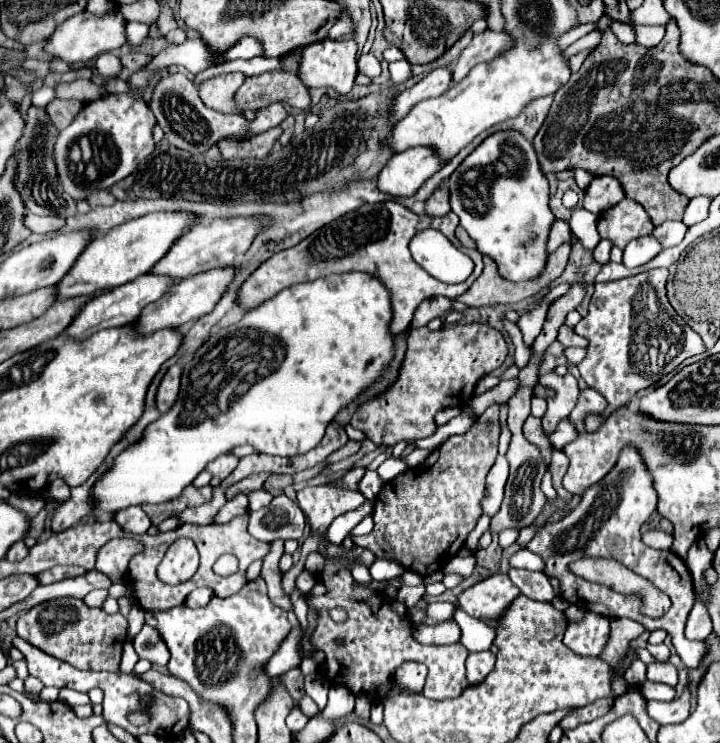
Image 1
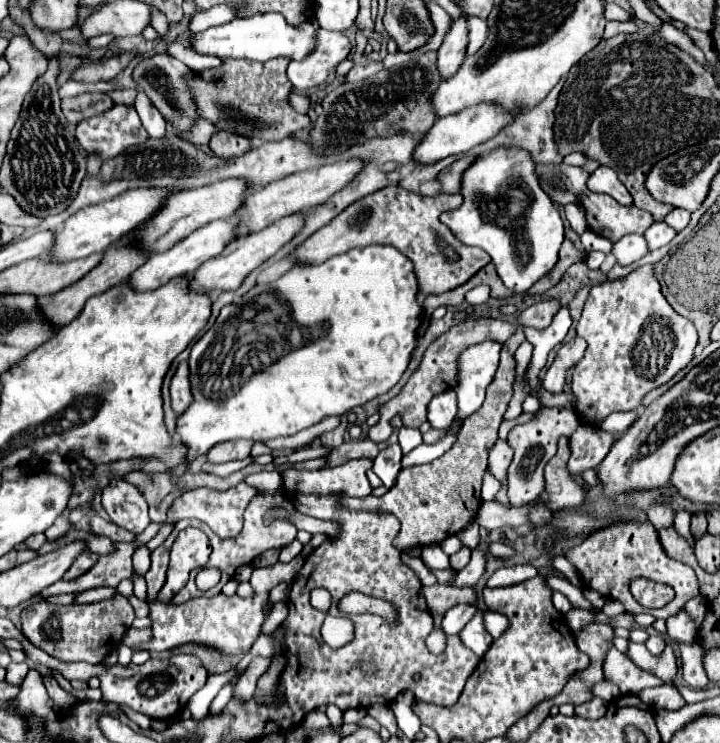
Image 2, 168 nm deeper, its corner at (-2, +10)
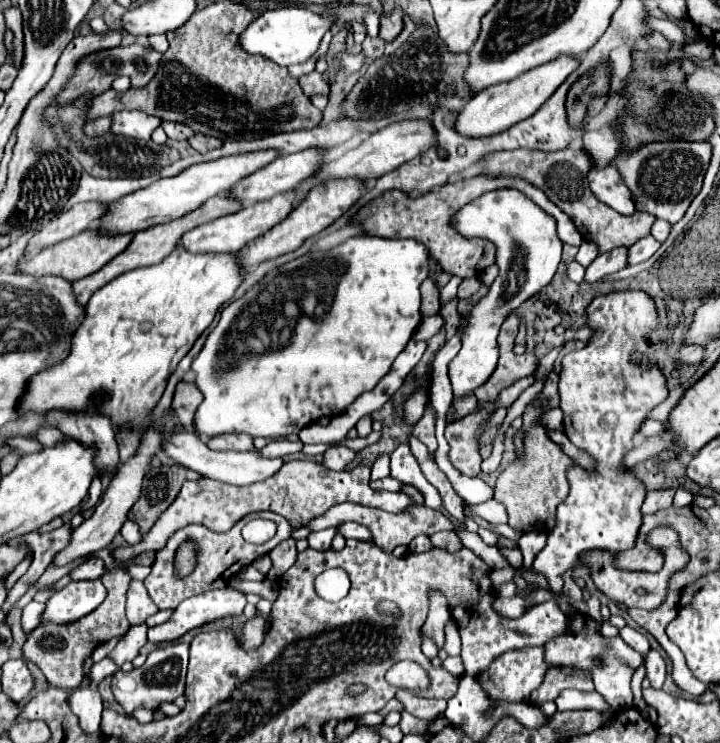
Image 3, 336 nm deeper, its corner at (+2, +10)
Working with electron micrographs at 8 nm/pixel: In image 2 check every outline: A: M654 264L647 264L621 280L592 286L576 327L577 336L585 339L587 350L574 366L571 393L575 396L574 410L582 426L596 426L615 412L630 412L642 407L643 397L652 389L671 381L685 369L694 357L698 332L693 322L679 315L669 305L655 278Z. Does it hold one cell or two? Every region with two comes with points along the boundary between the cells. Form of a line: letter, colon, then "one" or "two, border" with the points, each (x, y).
A: one

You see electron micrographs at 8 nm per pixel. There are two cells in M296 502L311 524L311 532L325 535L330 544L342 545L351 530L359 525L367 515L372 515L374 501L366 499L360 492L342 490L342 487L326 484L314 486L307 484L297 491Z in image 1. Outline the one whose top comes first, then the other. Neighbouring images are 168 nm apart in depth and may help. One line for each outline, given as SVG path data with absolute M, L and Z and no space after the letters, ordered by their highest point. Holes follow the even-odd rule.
M307 484L297 491L296 502L311 524L311 532L325 535L338 515L362 506L366 498L358 491L342 490L342 487L326 484Z
M366 499L362 506L348 511L347 514L338 515L330 524L325 534L325 541L330 544L342 545L351 530L359 525L367 515L372 515L374 501Z

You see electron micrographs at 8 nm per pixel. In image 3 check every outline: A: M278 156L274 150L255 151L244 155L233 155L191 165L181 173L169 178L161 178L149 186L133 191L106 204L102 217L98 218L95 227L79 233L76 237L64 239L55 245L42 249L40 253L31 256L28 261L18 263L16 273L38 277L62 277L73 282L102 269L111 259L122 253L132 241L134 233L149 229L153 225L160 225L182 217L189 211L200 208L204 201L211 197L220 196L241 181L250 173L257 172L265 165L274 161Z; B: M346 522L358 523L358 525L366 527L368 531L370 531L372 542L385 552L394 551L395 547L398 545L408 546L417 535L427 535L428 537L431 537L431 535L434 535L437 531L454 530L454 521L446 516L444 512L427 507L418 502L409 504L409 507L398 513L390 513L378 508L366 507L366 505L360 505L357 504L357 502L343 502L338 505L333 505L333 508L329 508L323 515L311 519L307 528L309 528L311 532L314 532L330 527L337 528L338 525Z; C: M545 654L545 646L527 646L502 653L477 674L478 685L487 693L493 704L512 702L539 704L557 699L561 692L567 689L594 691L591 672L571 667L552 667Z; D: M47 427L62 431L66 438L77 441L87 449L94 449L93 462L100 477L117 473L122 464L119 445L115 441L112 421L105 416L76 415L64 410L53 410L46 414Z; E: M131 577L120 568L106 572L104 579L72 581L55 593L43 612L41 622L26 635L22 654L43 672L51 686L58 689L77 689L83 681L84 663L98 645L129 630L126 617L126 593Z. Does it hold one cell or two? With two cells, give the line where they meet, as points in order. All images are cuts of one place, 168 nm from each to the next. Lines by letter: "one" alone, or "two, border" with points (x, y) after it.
A: two, border (95, 227), (99, 235), (107, 237), (123, 233), (132, 234)
B: one
C: two, border (552, 667), (546, 671), (539, 686), (530, 694), (530, 701)
D: one
E: two, border (104, 579), (104, 599), (87, 614), (68, 622), (42, 620)

